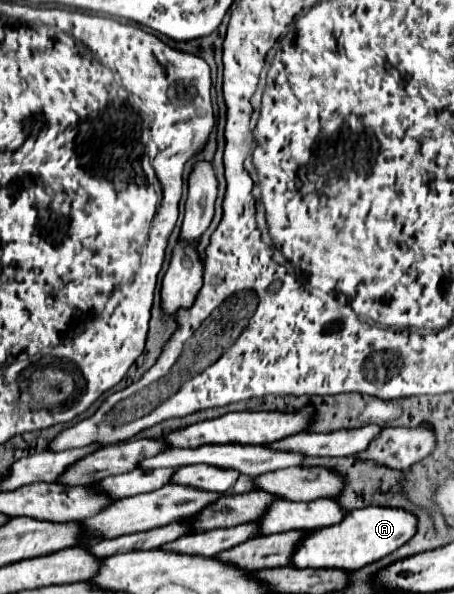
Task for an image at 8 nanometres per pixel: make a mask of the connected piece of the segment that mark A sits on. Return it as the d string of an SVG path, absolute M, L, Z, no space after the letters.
M362 507L350 511L342 523L332 527L322 527L316 531L308 531L310 535L296 547L292 557L294 567L314 567L314 569L346 569L356 571L364 565L370 565L404 543L408 543L418 531L418 517L400 507Z

